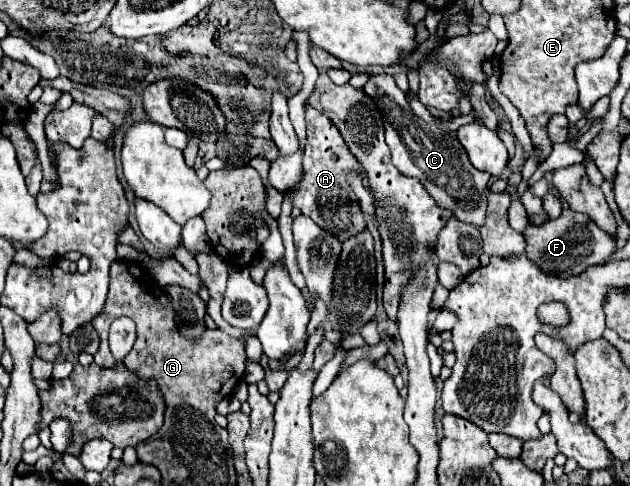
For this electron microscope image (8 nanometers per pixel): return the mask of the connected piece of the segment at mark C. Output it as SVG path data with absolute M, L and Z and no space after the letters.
M372 75L370 81L364 85L364 91L380 107L380 113L384 117L386 143L392 151L392 163L400 169L400 173L420 179L420 183L428 189L436 203L450 209L454 217L480 227L486 213L484 189L490 181L490 175L472 167L464 147L458 143L456 137L444 133L434 125L424 123L414 115L406 101L406 93L396 87L392 75Z

